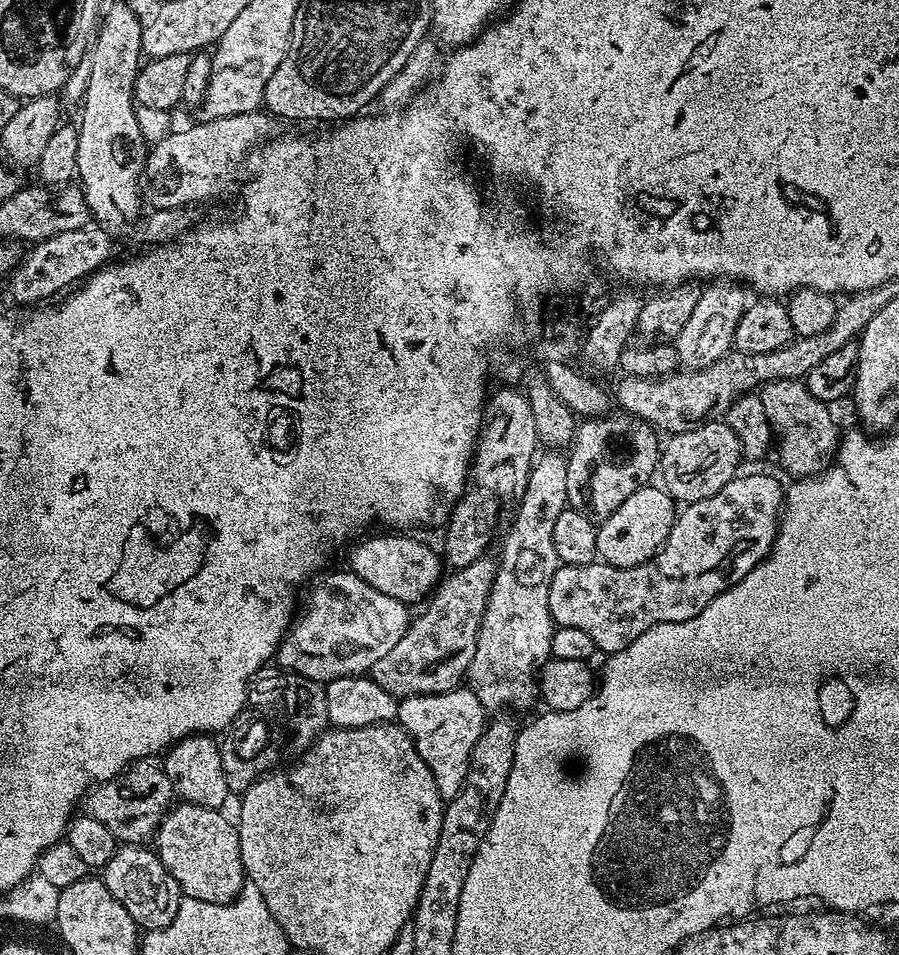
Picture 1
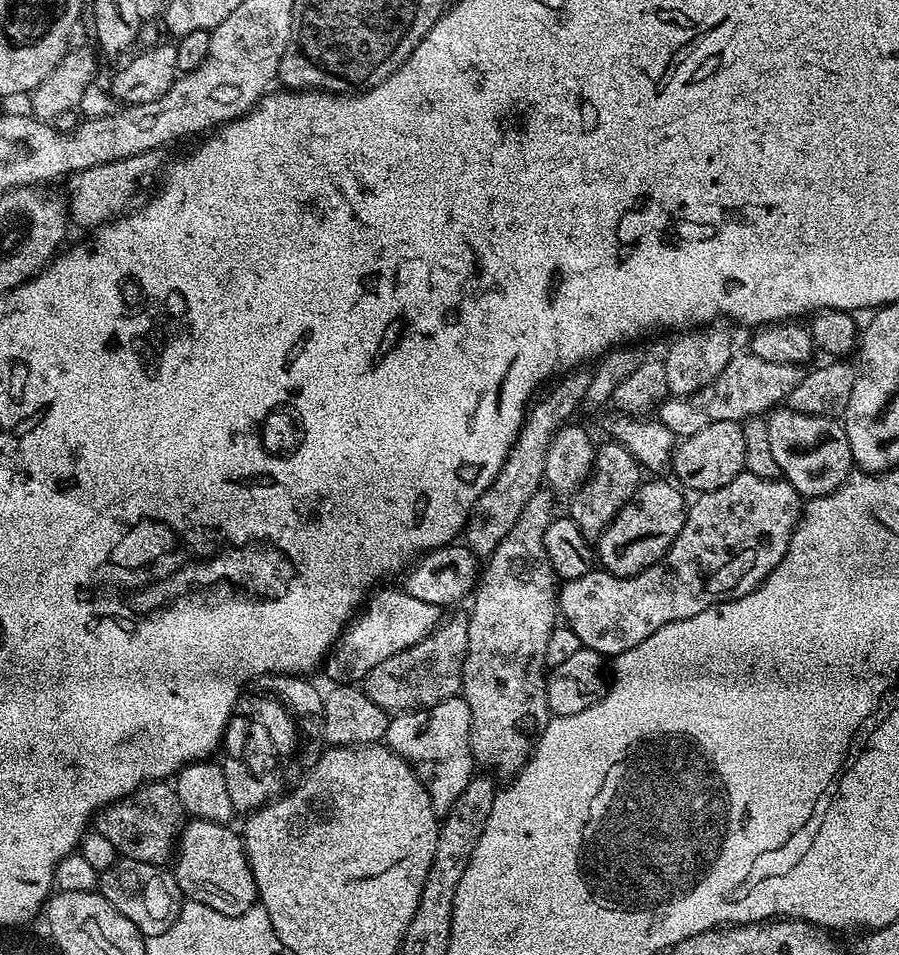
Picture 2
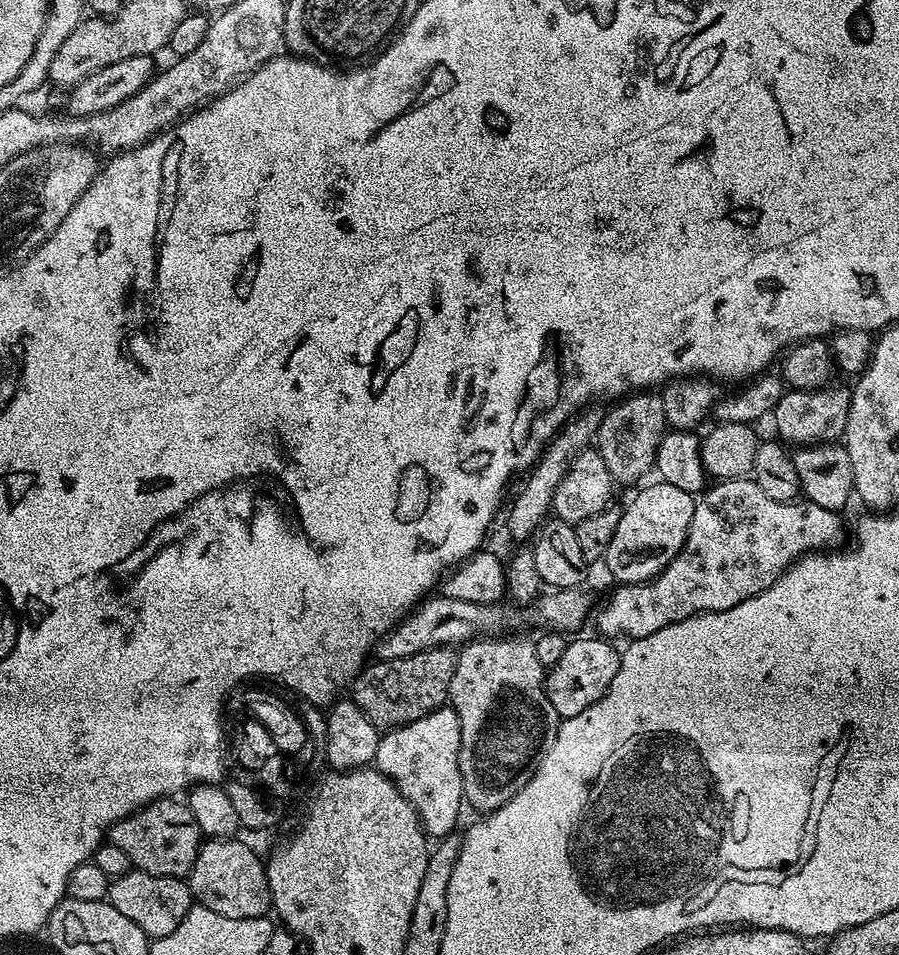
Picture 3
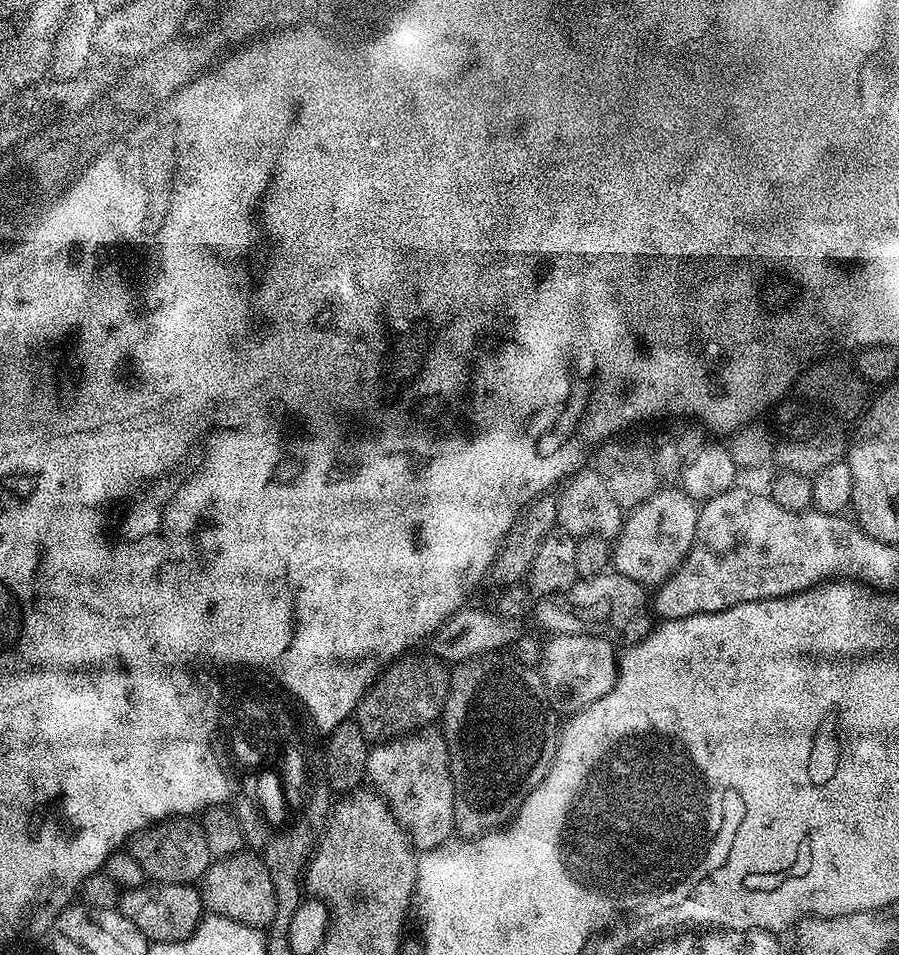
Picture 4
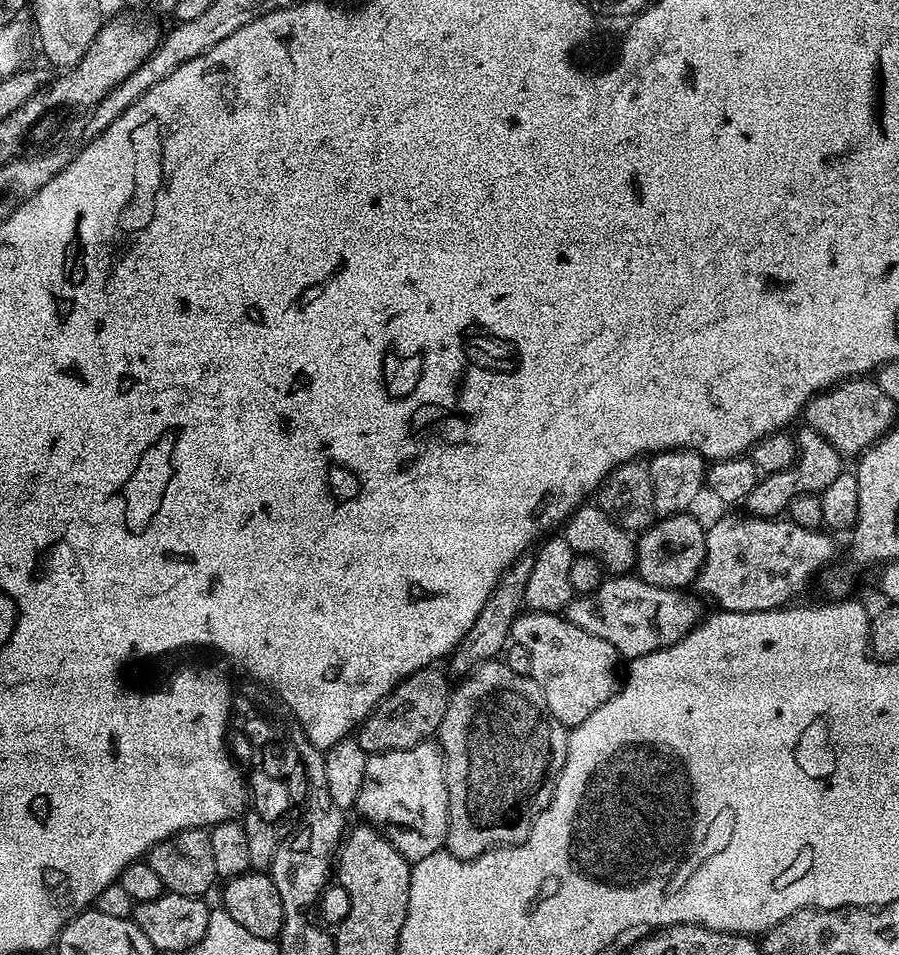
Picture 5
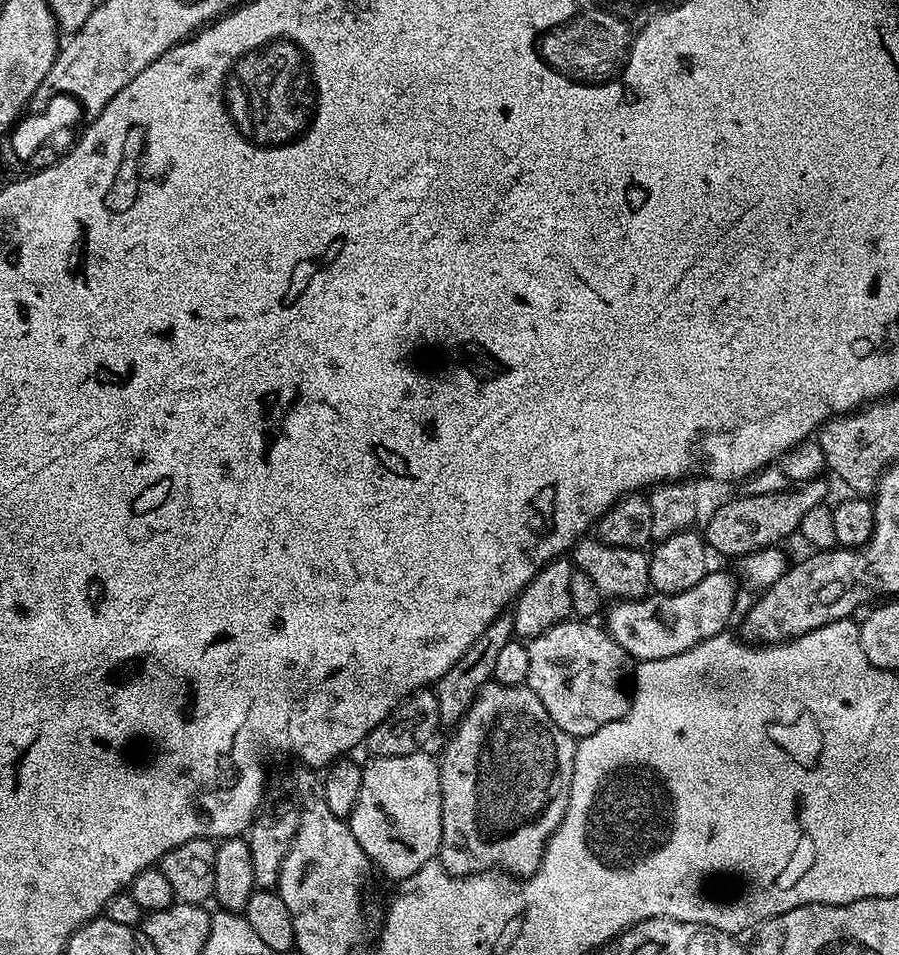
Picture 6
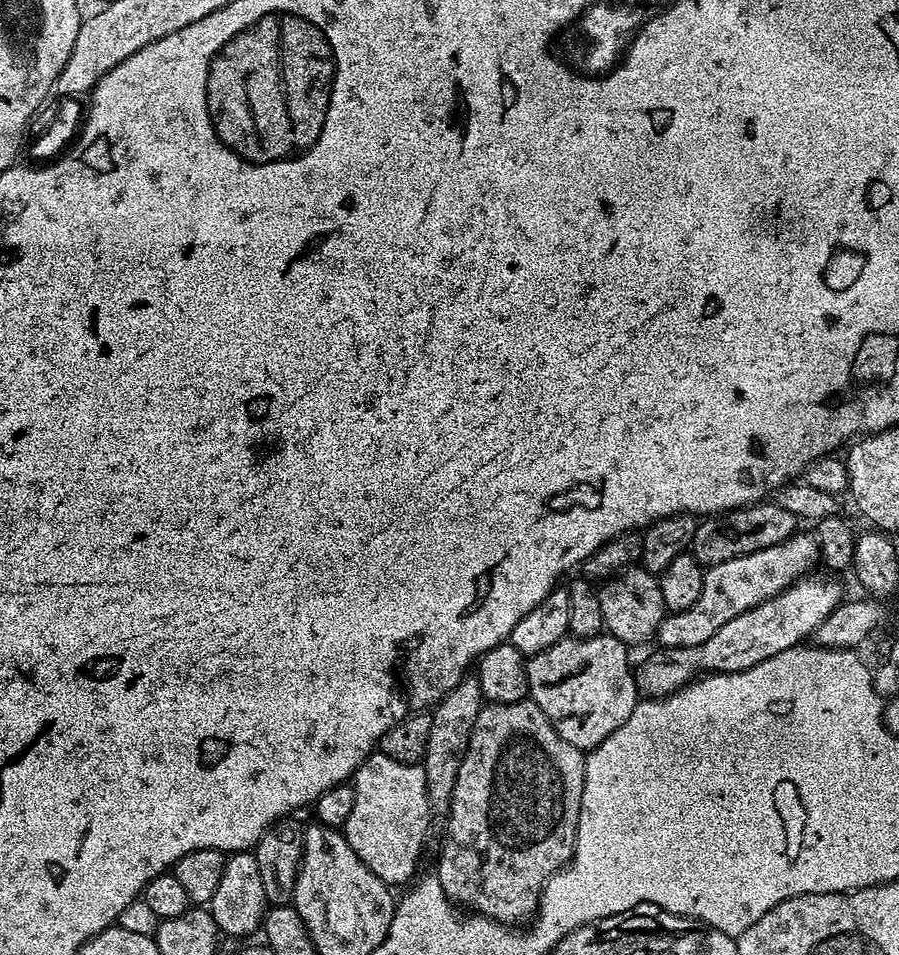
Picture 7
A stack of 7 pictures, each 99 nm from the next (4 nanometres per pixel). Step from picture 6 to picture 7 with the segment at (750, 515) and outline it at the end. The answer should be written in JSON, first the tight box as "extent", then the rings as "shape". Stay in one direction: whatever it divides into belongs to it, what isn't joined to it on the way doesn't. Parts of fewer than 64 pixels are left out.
{"extent":[690,502,798,566],"shape":[[[775,502],[747,504],[744,508],[703,517],[694,530],[690,554],[701,566],[721,564],[730,562],[730,558],[742,558],[746,554],[778,546],[778,542],[790,539],[797,531],[798,519]]]}

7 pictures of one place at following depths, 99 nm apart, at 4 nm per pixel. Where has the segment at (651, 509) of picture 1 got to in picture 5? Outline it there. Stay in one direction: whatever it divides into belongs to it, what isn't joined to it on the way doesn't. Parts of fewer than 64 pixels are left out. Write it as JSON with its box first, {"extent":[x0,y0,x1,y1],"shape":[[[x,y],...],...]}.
{"extent":[635,511,706,589],"shape":[[[691,511],[676,512],[657,519],[636,540],[635,575],[659,588],[687,589],[695,585],[706,558],[705,525],[692,517]]]}

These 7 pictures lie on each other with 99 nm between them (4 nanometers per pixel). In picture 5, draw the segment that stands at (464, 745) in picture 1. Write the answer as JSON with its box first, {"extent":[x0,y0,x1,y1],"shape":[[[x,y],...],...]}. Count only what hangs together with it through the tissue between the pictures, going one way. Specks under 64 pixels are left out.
{"extent":[355,742,448,862],"shape":[[[425,742],[410,750],[369,755],[366,782],[362,782],[355,811],[361,812],[371,827],[380,829],[394,850],[409,862],[441,851],[448,838],[448,791],[444,752],[439,743]]]}

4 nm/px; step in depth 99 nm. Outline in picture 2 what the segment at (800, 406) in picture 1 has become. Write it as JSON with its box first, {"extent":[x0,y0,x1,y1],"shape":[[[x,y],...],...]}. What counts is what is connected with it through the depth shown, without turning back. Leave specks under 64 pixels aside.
{"extent":[767,406,854,497],"shape":[[[777,406],[767,413],[770,430],[770,450],[778,462],[780,476],[787,480],[801,497],[831,496],[848,481],[854,471],[850,442],[839,419],[815,412],[795,412],[787,406]]]}

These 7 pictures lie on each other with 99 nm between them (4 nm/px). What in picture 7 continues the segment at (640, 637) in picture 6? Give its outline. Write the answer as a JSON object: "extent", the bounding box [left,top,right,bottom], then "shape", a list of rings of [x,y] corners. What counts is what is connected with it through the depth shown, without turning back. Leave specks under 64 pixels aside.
{"extent":[655,530,817,648],"shape":[[[800,530],[790,539],[778,542],[778,546],[770,546],[742,558],[730,558],[730,562],[711,565],[704,573],[702,595],[698,602],[694,602],[690,610],[668,612],[660,623],[655,639],[661,640],[664,648],[685,648],[706,642],[706,638],[710,638],[710,634],[718,634],[718,629],[726,626],[730,618],[738,618],[738,614],[774,598],[785,588],[807,577],[808,567],[812,560],[814,564],[817,556],[815,535],[808,533],[807,536],[804,530]]]}

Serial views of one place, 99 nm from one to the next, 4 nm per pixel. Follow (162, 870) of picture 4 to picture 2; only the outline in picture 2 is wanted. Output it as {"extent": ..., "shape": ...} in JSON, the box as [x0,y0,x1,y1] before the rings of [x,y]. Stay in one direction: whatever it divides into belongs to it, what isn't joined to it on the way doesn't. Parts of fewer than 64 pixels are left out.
{"extent":[94,780,186,866],"shape":[[[162,780],[141,784],[130,796],[101,808],[94,817],[95,831],[101,832],[123,859],[161,866],[173,859],[185,823],[186,813],[182,802],[178,802],[175,787]]]}

